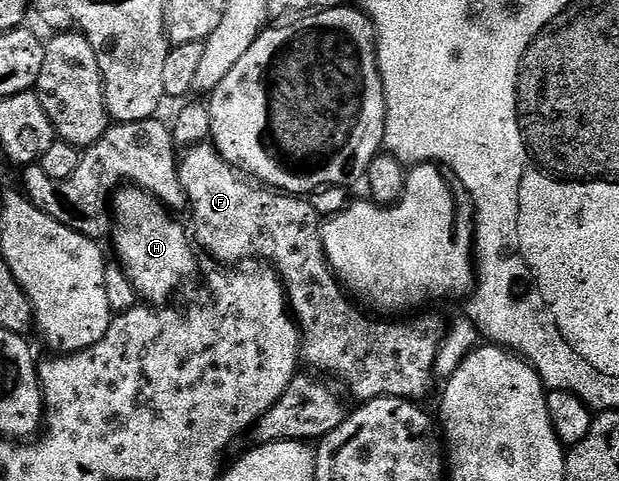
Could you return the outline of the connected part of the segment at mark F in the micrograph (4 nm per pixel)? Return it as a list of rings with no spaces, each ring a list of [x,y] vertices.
[[[203,142],[201,144],[194,144],[191,148],[185,149],[181,153],[178,161],[178,177],[180,178],[180,186],[186,195],[186,202],[188,205],[188,212],[194,215],[194,228],[192,224],[192,236],[196,241],[199,249],[206,248],[206,252],[214,260],[219,260],[219,265],[222,266],[238,266],[246,260],[249,256],[259,256],[259,261],[265,262],[267,265],[273,267],[274,271],[278,273],[288,297],[288,307],[297,323],[300,325],[300,356],[303,361],[306,360],[315,368],[313,371],[327,372],[330,376],[335,376],[352,395],[355,396],[355,401],[365,402],[368,400],[375,400],[381,396],[401,396],[403,398],[418,398],[414,396],[422,396],[426,392],[426,387],[430,384],[430,367],[433,369],[438,361],[438,350],[442,346],[444,339],[444,324],[442,328],[442,320],[438,316],[422,316],[419,320],[406,320],[403,324],[389,324],[389,319],[378,318],[382,320],[369,320],[364,313],[361,312],[361,307],[353,308],[350,305],[351,297],[344,291],[343,285],[340,283],[337,276],[330,271],[329,264],[326,263],[326,251],[322,246],[322,229],[320,227],[320,219],[318,220],[318,212],[309,204],[309,199],[303,198],[298,194],[287,194],[277,190],[271,190],[261,183],[255,182],[253,179],[247,178],[234,165],[228,164],[226,159],[219,154],[217,148],[213,143]]]

